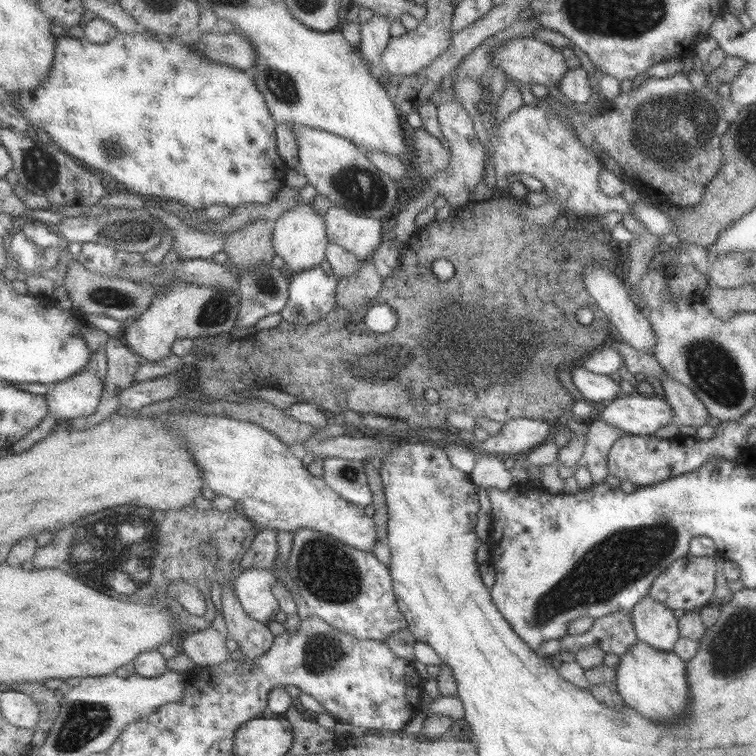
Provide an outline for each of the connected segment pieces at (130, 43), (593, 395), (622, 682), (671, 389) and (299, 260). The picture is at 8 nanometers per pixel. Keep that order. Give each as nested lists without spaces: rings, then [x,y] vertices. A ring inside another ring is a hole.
[[[119,33],[108,44],[94,44],[86,37],[73,38],[59,35],[57,52],[46,82],[43,81],[36,89],[23,89],[13,94],[13,105],[26,114],[28,124],[35,127],[39,135],[55,142],[65,152],[81,160],[96,172],[107,172],[121,188],[127,188],[133,193],[151,201],[180,201],[187,208],[206,209],[215,204],[227,204],[238,208],[242,204],[269,204],[276,194],[291,181],[292,171],[287,161],[279,154],[274,116],[268,107],[266,96],[259,90],[252,71],[233,68],[216,62],[195,49],[195,42],[189,42],[180,37],[149,36],[148,34]]]
[[[583,367],[570,368],[573,387],[586,402],[599,402],[605,399],[613,400],[619,396],[619,384],[605,374],[595,374]]]
[[[635,641],[620,656],[615,669],[615,684],[622,702],[640,715],[657,722],[675,720],[688,707],[688,686],[685,672],[686,661],[681,660],[672,650],[660,651],[643,641]]]
[[[670,377],[663,378],[660,383],[665,399],[672,408],[674,423],[694,428],[706,424],[709,417],[707,409],[687,386],[672,380]]]
[[[302,203],[286,212],[275,222],[273,245],[277,255],[285,261],[285,269],[290,275],[307,271],[307,268],[317,267],[326,260],[329,244],[326,220],[319,215],[312,205]]]

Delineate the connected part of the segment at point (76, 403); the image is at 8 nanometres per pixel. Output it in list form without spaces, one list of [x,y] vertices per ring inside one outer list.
[[[89,363],[77,376],[71,376],[67,380],[55,383],[52,392],[46,395],[50,408],[50,416],[54,418],[67,418],[69,421],[84,416],[91,416],[97,412],[102,395],[104,394],[104,382],[97,376],[95,364]]]

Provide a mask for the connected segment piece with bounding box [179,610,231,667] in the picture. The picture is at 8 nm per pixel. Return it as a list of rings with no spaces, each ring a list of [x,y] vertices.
[[[222,610],[222,613],[214,620],[211,628],[198,631],[188,631],[179,643],[179,650],[194,661],[198,667],[217,666],[231,660],[229,658],[231,652],[229,651],[229,648],[227,648],[227,642],[225,642],[229,636],[230,634],[228,633],[228,626],[226,625],[226,618],[224,617]]]

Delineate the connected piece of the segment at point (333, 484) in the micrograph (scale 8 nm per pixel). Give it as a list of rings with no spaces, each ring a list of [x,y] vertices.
[[[329,458],[323,460],[323,477],[331,488],[353,504],[374,504],[374,492],[366,473],[366,465],[360,460]]]

